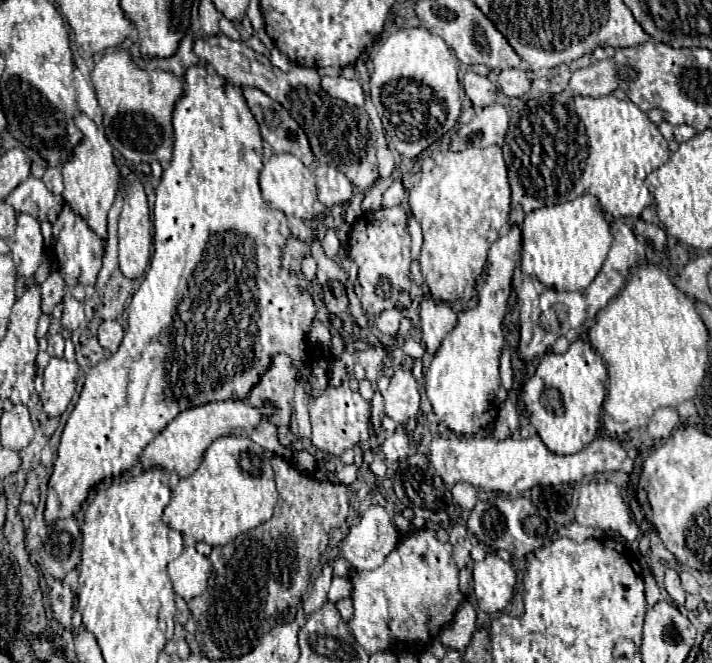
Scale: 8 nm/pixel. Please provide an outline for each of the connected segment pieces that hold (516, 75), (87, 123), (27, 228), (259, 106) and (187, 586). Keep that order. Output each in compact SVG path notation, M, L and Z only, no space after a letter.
M504 69L498 77L498 87L506 97L522 97L530 89L530 77L522 69Z
M80 113L76 117L76 127L84 133L84 139L76 147L72 159L66 161L62 167L62 177L64 177L62 197L88 223L88 227L100 239L106 239L108 237L106 235L106 215L108 215L108 209L112 207L114 197L116 197L116 189L120 183L120 171L114 161L112 145L108 143L104 133L98 131L94 121L90 121L84 113Z
M18 215L16 233L8 239L14 255L14 265L20 277L30 279L44 259L44 241L40 233L40 221L28 215Z
M244 87L242 93L248 109L260 125L262 139L270 143L272 151L292 153L300 157L306 167L312 167L314 155L310 151L310 143L300 125L290 117L290 113L278 101L272 101L264 91L256 87Z
M194 545L184 547L182 555L168 563L168 575L172 579L176 595L190 601L192 597L204 593L212 565L208 557L200 555Z

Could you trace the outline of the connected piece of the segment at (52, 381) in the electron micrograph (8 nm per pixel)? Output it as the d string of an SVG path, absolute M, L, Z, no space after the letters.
M50 359L44 369L44 391L40 393L40 401L44 411L50 417L60 417L76 391L78 363L66 359Z

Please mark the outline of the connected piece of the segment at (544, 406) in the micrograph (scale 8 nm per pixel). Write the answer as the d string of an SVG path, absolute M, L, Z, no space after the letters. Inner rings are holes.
M576 339L570 343L566 353L546 353L536 373L524 383L520 399L530 415L530 425L536 427L544 445L558 455L578 453L590 441L596 439L600 427L600 411L606 397L608 371L602 357L590 347L588 341ZM540 379L542 379L542 401L540 401ZM566 397L566 409L564 409Z

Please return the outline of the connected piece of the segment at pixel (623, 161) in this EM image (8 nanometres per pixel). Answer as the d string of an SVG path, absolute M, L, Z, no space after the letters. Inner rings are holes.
M558 93L542 99L526 101L512 109L510 129L502 147L508 165L508 181L512 187L512 213L510 225L518 225L524 217L544 205L556 205L572 201L584 193L598 197L602 209L612 217L640 217L640 213L652 205L654 197L648 193L644 179L650 171L658 169L670 159L666 139L658 127L642 113L630 99L622 101L614 95L606 97L582 97L572 93Z

